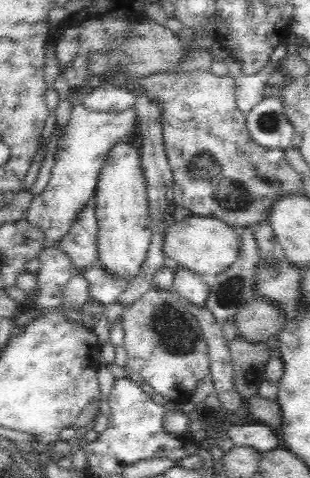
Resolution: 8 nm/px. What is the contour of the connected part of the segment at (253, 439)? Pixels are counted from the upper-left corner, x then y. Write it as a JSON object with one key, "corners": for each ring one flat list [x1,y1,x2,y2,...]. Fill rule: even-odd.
{"corners":[[262,423,231,425,226,431,234,447,252,447,261,454,276,449,279,437,279,432]]}

